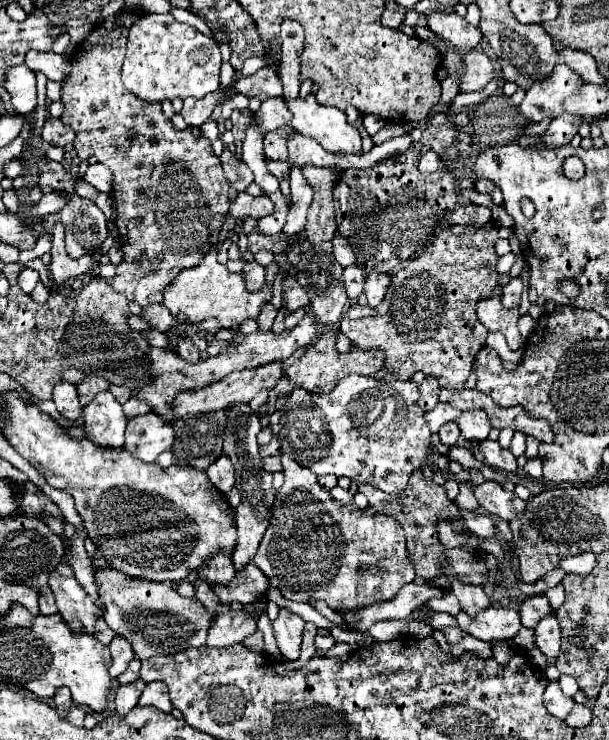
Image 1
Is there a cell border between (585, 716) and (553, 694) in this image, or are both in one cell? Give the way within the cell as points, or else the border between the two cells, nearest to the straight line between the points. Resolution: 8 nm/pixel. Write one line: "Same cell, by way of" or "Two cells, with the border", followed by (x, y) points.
Two cells, with the border (565, 721), (569, 717), (569, 714), (571, 713), (571, 710), (573, 709), (573, 706), (576, 703)

